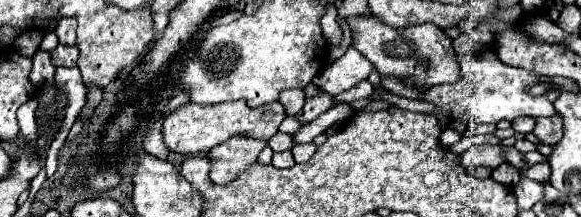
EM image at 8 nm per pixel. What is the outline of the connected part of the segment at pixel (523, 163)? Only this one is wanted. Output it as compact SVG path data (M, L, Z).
M502 147L502 151L504 151L504 157L506 157L506 161L510 163L510 165L514 165L514 167L518 167L518 169L528 169L530 165L534 165L534 163L542 163L542 161L548 161L548 157L544 157L542 153L538 153L538 151L534 151L534 153L518 153L516 151L516 147Z

